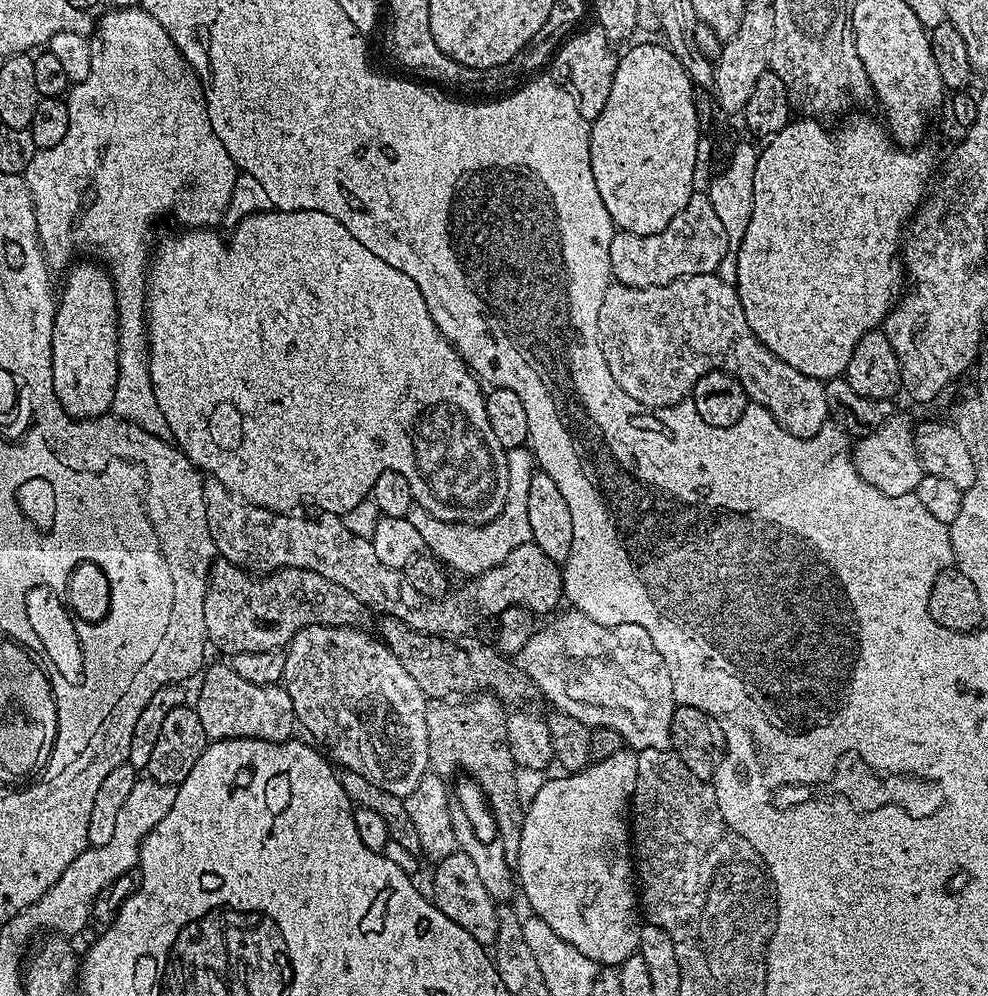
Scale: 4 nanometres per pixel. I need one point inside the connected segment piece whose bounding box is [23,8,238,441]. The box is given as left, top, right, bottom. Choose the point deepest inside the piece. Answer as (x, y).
(140, 142)

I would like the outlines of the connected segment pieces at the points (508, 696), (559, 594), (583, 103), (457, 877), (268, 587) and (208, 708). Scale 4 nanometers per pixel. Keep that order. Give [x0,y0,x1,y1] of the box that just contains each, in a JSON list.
[[376,615,534,706],[472,543,564,618],[550,26,618,122],[430,850,500,946],[204,559,366,654],[194,663,298,742]]

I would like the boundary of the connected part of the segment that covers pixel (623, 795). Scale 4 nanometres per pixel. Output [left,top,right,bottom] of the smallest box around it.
[515,750,641,966]

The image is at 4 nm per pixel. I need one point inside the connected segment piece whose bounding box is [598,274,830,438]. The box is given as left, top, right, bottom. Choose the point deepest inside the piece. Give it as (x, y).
(658, 341)

